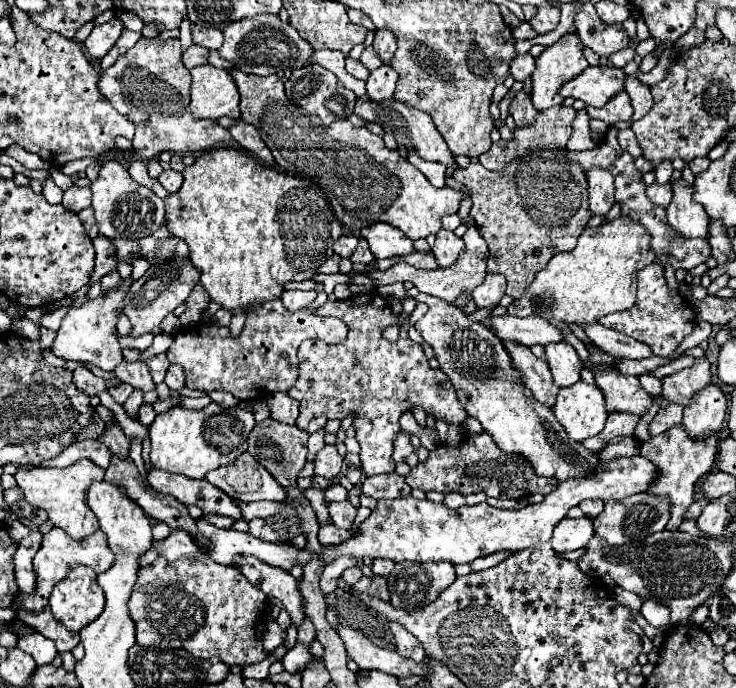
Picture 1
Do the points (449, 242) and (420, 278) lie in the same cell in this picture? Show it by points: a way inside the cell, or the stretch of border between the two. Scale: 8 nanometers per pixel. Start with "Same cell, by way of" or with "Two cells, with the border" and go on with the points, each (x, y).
Two cells, with the border (438, 268), (451, 267), (451, 265), (455, 265), (455, 263), (457, 263), (457, 261), (462, 257), (462, 254), (465, 250), (465, 242), (463, 238)

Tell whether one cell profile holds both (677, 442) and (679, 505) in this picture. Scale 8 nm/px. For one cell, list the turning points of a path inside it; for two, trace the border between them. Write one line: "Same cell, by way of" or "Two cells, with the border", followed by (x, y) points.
Same cell, by way of (675, 495)

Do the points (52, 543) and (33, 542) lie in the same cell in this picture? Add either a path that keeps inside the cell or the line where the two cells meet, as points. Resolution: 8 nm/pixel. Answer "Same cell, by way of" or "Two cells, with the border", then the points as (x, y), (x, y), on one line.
Two cells, with the border (19, 593), (31, 596), (35, 589), (38, 589), (37, 574), (34, 570), (34, 558), (41, 548), (42, 534)

